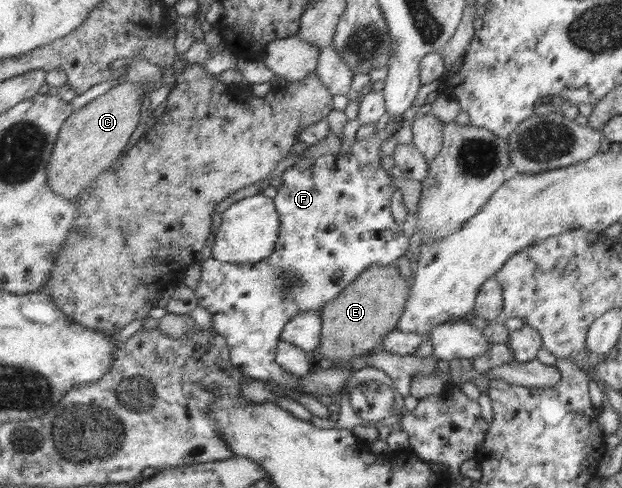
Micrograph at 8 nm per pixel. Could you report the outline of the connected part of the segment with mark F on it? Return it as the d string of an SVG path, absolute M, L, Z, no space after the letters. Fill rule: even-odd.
M390 116L382 131L376 131L362 140L355 139L345 152L307 156L289 165L281 176L283 183L274 197L281 216L281 237L271 257L249 265L232 265L212 257L198 268L198 280L193 290L198 306L211 314L213 329L226 337L231 361L238 371L253 380L289 388L293 399L319 418L329 419L331 412L315 395L305 395L300 391L301 379L279 365L276 355L280 337L292 319L303 313L322 311L367 269L375 265L391 266L397 263L399 257L408 256L409 237L403 235L392 211L392 198L399 187L379 160L383 141L387 141L401 127L401 122L401 117Z

